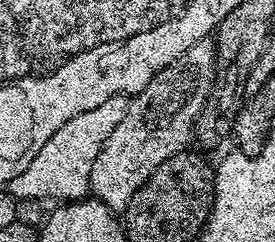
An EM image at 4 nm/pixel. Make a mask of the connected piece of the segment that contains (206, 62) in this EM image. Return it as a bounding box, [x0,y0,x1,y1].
[90,37,217,212]

